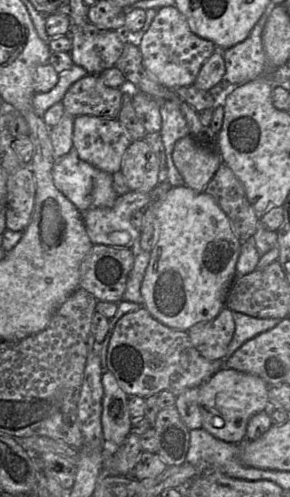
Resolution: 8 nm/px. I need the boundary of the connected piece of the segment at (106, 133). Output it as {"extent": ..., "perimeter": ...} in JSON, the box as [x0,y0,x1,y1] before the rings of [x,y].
{"extent":[72,115,132,174],"perimeter":[[[79,115],[73,120],[72,142],[82,160],[102,171],[114,174],[121,169],[123,155],[132,140],[118,118]]]}

